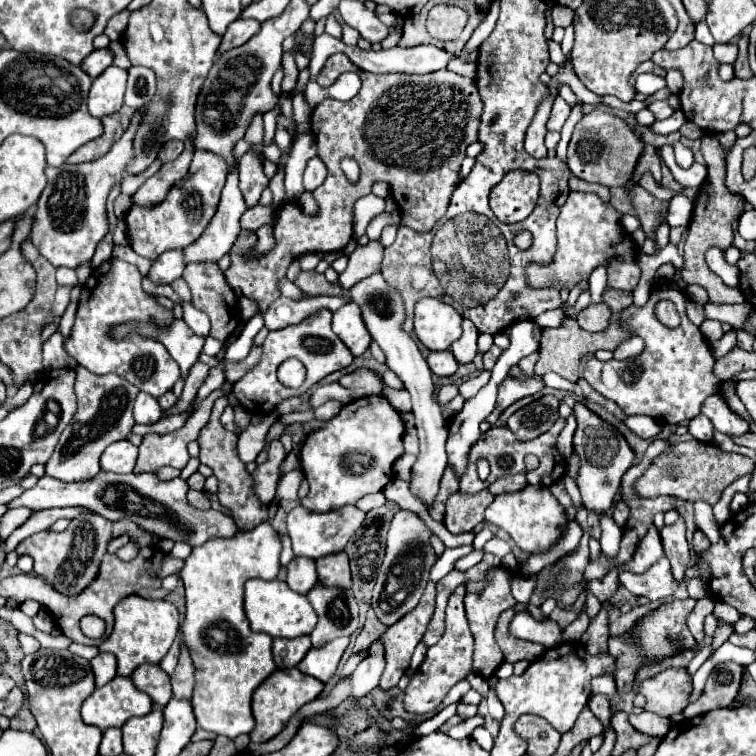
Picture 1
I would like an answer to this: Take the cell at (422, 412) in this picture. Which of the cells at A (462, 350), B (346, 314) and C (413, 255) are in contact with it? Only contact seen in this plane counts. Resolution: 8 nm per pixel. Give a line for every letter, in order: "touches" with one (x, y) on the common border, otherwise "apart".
A: apart
B: touches (362, 318)
C: touches (401, 297)

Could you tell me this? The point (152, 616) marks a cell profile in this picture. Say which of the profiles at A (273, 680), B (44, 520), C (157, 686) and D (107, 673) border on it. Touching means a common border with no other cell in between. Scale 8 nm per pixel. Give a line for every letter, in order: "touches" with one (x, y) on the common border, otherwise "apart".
A: apart
B: apart
C: touches (142, 664)
D: touches (114, 656)

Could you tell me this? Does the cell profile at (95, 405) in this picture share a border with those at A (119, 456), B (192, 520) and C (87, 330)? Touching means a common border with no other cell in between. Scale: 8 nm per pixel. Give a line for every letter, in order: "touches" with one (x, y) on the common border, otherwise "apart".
A: touches (106, 449)
B: touches (71, 481)
C: touches (109, 373)

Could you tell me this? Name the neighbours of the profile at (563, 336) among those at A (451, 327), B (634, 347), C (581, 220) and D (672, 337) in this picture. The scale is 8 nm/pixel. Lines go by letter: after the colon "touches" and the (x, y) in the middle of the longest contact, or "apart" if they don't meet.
A: apart
B: touches (622, 341)
C: touches (618, 289)
D: touches (619, 321)

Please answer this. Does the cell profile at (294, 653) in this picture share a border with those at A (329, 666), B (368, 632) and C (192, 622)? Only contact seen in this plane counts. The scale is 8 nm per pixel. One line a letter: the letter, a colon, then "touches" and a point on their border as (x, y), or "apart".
A: touches (303, 656)
B: apart
C: touches (272, 655)

